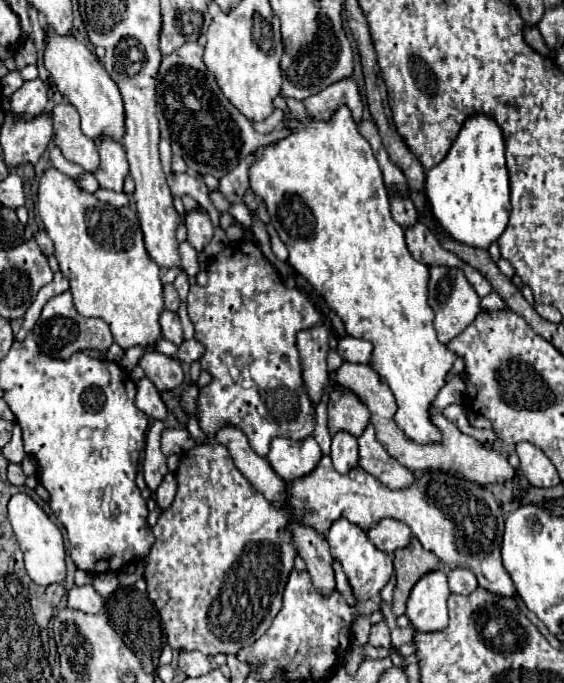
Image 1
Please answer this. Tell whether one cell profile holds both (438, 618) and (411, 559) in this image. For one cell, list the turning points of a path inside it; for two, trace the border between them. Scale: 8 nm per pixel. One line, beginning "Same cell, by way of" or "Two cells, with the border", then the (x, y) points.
Two cells, with the border (406, 613), (408, 598), (410, 598), (412, 588), (418, 583), (418, 580), (426, 576), (426, 574), (430, 574), (430, 572), (443, 568)

